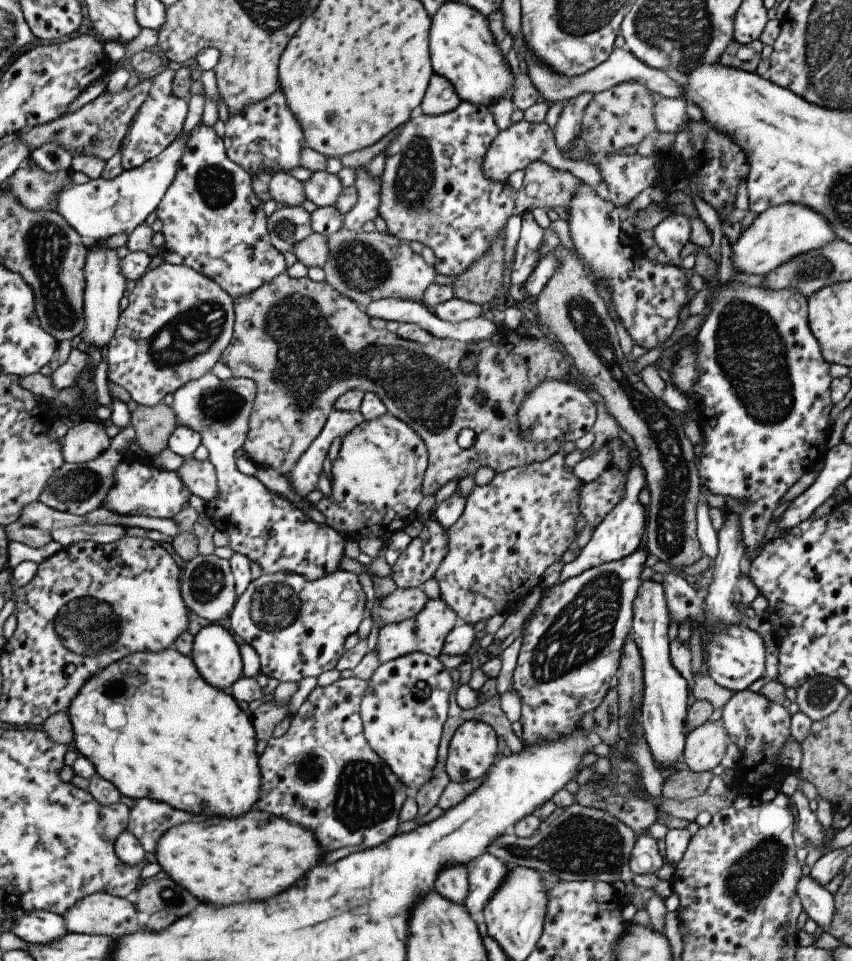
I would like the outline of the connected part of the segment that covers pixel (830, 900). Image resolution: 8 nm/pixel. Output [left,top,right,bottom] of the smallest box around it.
[796,874,835,934]

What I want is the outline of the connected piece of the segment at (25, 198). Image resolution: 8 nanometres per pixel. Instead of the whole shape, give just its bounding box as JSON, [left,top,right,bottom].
[2,158,72,211]

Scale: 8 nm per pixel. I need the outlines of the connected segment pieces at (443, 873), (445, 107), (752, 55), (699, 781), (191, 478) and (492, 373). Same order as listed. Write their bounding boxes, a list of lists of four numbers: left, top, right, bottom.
[[436,864,469,904],[420,73,460,117],[719,40,763,73],[663,771,713,801],[176,456,217,504],[219,273,572,495]]

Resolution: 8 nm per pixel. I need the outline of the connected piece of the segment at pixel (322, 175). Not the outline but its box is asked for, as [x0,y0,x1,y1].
[303,170,343,207]

